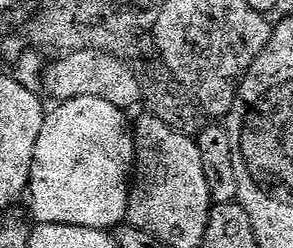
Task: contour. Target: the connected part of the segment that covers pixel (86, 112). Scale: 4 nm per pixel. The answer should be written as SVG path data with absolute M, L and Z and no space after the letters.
M77 99L76 101L68 101L62 106L63 110L59 114L54 114L53 120L50 122L49 128L43 138L43 142L39 144L39 156L37 158L37 184L35 189L35 213L38 219L45 225L72 225L73 227L89 227L90 229L101 229L104 231L115 231L120 228L119 224L123 220L128 220L129 214L133 209L133 174L137 169L137 150L135 147L135 134L132 126L127 126L128 114L122 109L113 107L113 103L105 103L103 99Z

